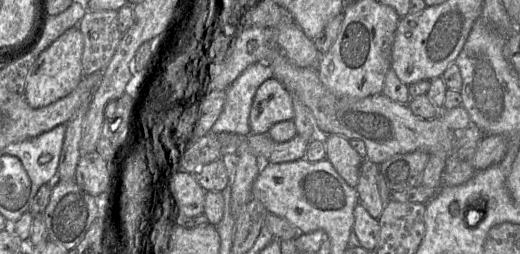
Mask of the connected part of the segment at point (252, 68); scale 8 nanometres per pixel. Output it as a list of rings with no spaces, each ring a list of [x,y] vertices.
[[[266,62],[248,66],[227,88],[223,110],[210,133],[250,133],[249,115],[253,98],[259,86],[272,77],[273,71]]]

